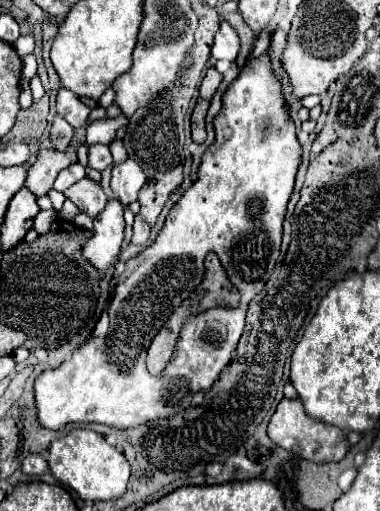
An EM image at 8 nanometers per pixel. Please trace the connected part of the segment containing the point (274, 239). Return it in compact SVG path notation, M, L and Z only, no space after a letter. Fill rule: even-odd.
M264 52L260 58L248 58L248 64L246 68L240 72L240 76L232 82L232 86L226 90L224 98L224 108L222 112L216 116L214 120L214 128L216 128L216 142L204 152L202 156L202 164L198 168L198 180L188 188L184 190L182 198L172 206L172 210L168 212L166 216L166 222L164 222L164 228L160 230L160 234L156 236L156 240L142 252L138 254L136 258L130 258L126 262L126 268L124 272L118 276L118 282L116 282L116 290L114 290L114 298L110 302L110 308L108 308L108 316L110 316L110 330L104 338L92 338L88 340L86 344L82 344L70 360L62 362L58 368L54 370L46 370L42 372L38 378L36 378L36 384L34 384L34 400L36 400L36 418L40 422L42 428L50 428L50 430L60 430L64 428L66 424L70 422L98 422L98 424L106 424L106 426L112 426L112 428L134 428L134 426L140 426L140 424L146 424L150 420L156 420L156 418L168 418L168 416L176 416L176 414L182 414L190 402L192 402L192 396L196 392L206 392L212 388L212 384L216 382L216 378L220 376L220 372L228 366L228 362L232 360L232 352L236 350L238 346L238 340L242 336L242 330L244 330L244 316L246 316L246 310L248 310L248 302L264 288L264 284L268 282L272 270L274 270L274 264L278 260L278 254L280 254L280 238L282 238L282 222L284 222L284 214L286 214L286 204L290 200L290 194L292 194L292 188L294 188L294 176L296 176L296 170L300 166L300 158L302 158L302 148L296 140L296 132L294 132L294 122L288 114L288 108L284 104L284 98L280 94L280 82L276 80L272 68L270 68L270 58L268 58L268 52ZM178 242L188 242L188 250L178 244ZM208 252L216 252L216 256L220 258L222 266L226 268L226 274L228 278L232 280L232 284L240 290L242 294L242 300L240 300L240 306L238 308L214 308L214 320L216 322L208 322L206 324L206 354L198 354L198 362L192 362L192 370L180 370L180 372L162 372L160 376L152 376L148 370L146 370L146 350L152 342L152 338L158 334L158 330L166 324L166 320L172 316L172 312L182 304L182 300L186 300L190 296L190 292L204 280L204 258Z

